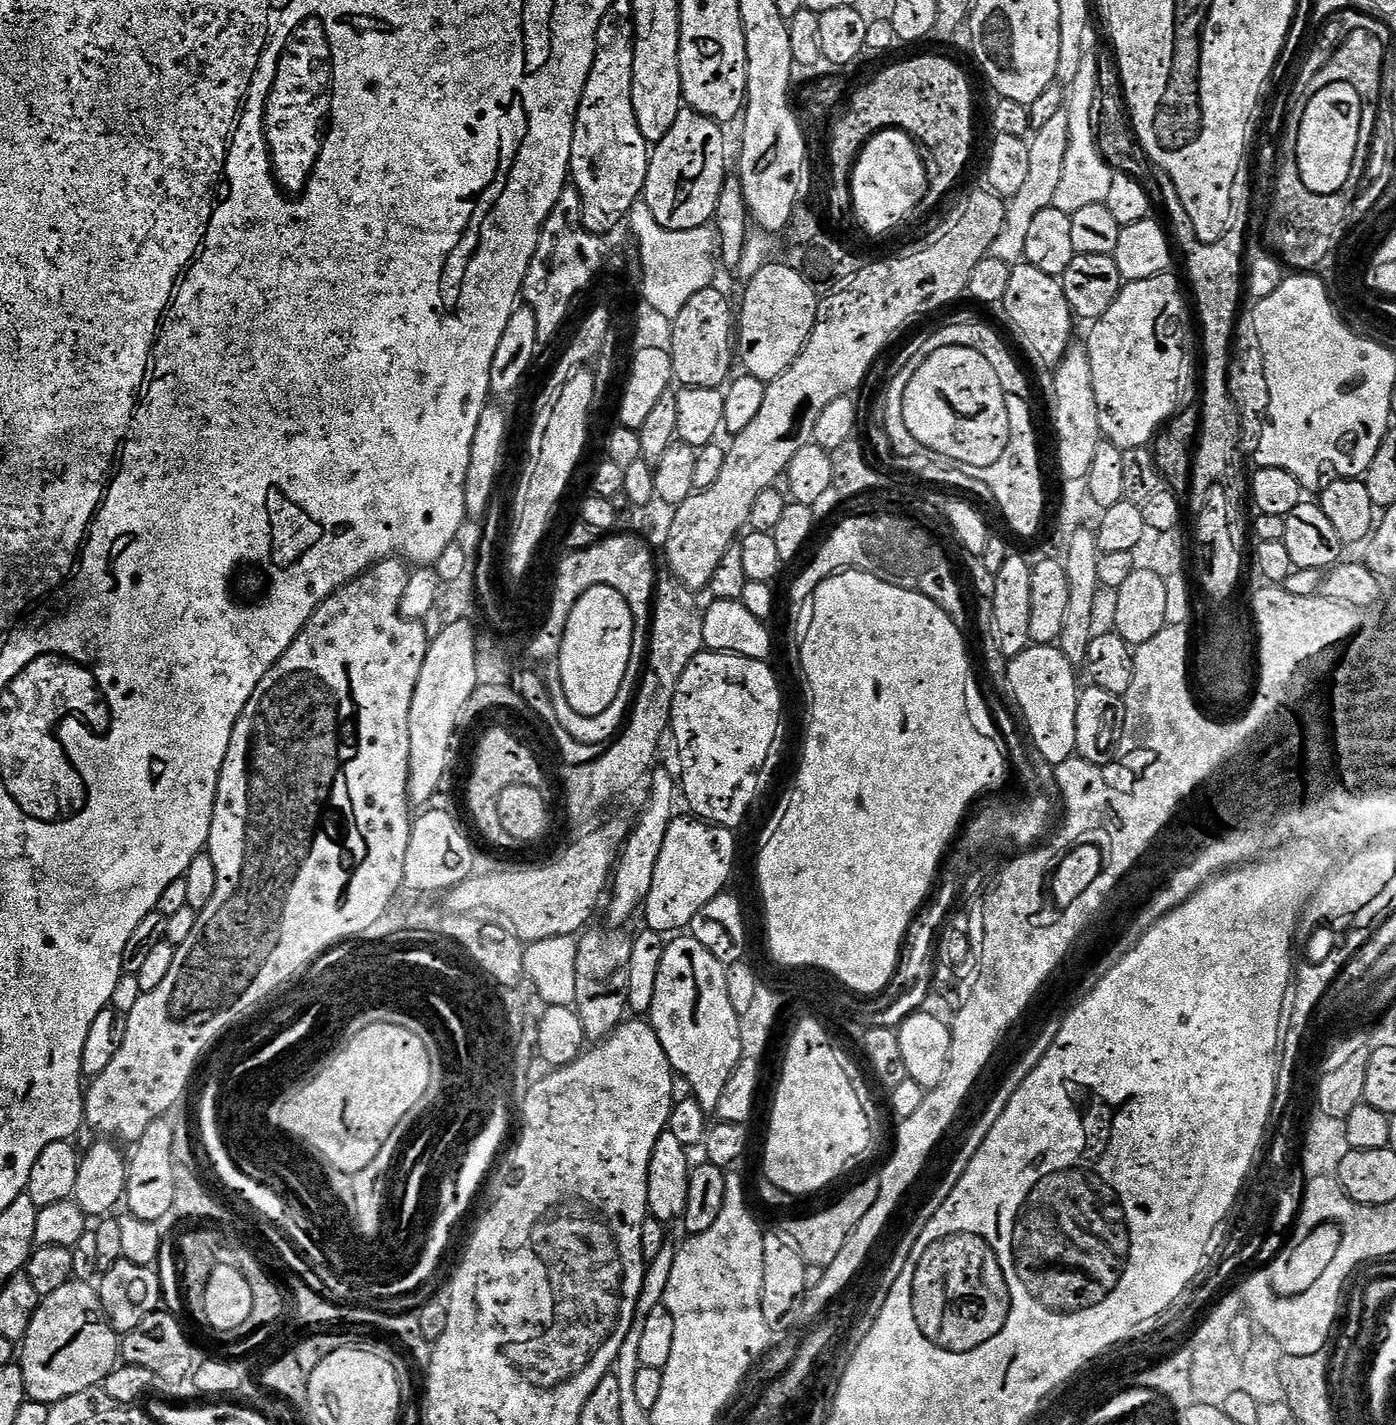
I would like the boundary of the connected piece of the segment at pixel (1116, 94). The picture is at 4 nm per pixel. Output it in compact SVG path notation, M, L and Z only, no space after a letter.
M1105 71L1100 77L1100 103L1098 123L1095 125L1095 140L1098 149L1105 160L1116 172L1125 172L1140 181L1148 190L1153 201L1164 203L1164 208L1176 220L1184 220L1186 213L1172 179L1160 169L1160 165L1152 163L1140 141L1136 139L1136 129L1132 127L1132 118L1128 111L1128 101L1124 99L1124 90L1120 83L1119 71Z

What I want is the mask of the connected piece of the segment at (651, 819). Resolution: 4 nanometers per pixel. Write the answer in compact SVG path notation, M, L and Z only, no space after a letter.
M653 771L652 794L648 806L636 828L631 831L614 869L614 883L612 886L612 906L608 914L616 924L624 924L632 915L637 915L638 909L648 899L650 886L654 882L654 868L658 866L658 856L662 854L662 844L666 842L668 827L671 826L676 812L676 796L678 800L678 780L668 772Z

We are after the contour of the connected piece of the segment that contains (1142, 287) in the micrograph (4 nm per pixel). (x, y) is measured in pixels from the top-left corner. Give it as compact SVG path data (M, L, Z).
M1172 275L1127 281L1110 310L1091 325L1086 351L1091 360L1094 390L1101 409L1106 413L1102 432L1121 450L1151 445L1164 425L1176 415L1181 407L1180 395L1192 380L1192 356L1188 353L1188 343L1192 340L1194 320L1188 317L1188 304L1180 293L1180 280Z

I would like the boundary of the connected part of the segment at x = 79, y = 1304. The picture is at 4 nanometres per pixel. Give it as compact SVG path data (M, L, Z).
M70 1282L54 1290L54 1294L43 1297L40 1309L32 1315L30 1330L22 1341L24 1353L21 1356L19 1353L18 1363L24 1369L27 1399L37 1404L55 1406L74 1394L92 1390L95 1384L96 1387L103 1385L104 1379L117 1367L118 1357L122 1352L118 1334L112 1329L112 1323L104 1313L99 1291L93 1285L91 1288L88 1284L76 1283Z

